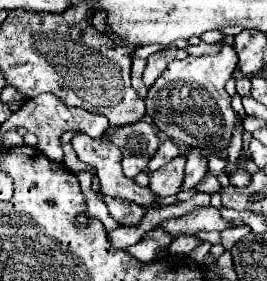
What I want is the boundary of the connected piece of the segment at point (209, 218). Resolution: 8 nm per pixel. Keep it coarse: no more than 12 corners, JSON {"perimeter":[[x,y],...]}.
{"perimeter":[[198,207],[158,225],[174,239],[232,227],[220,209]]}

